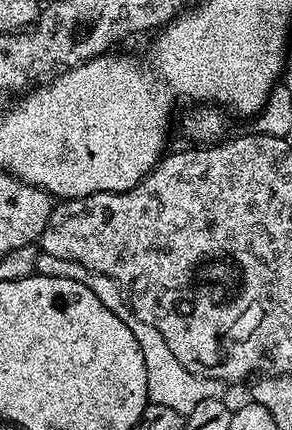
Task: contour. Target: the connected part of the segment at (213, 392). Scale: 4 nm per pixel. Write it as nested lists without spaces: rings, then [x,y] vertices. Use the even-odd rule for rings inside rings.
[[[45,254],[39,255],[37,275],[72,278],[76,282],[88,286],[88,290],[92,290],[92,294],[96,294],[96,298],[100,298],[100,302],[104,302],[104,306],[108,306],[108,310],[112,310],[112,314],[116,314],[121,320],[126,321],[128,330],[132,330],[132,334],[136,334],[136,342],[140,342],[140,354],[144,354],[144,366],[148,374],[146,398],[149,403],[169,406],[170,409],[185,414],[196,406],[200,406],[200,402],[208,402],[208,398],[221,400],[227,395],[225,392],[228,392],[228,386],[224,381],[210,380],[207,376],[197,376],[184,370],[184,366],[180,366],[179,360],[176,359],[176,354],[172,354],[172,350],[168,350],[168,342],[164,342],[164,338],[160,338],[160,330],[156,330],[148,322],[140,322],[131,318],[130,306],[116,286],[116,282],[112,282],[112,278],[108,278],[104,274],[90,272],[76,262],[68,262],[64,258],[52,258]]]

